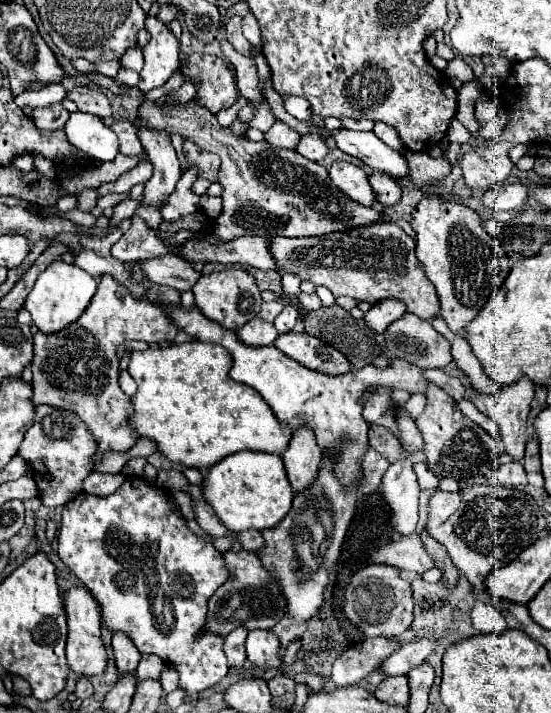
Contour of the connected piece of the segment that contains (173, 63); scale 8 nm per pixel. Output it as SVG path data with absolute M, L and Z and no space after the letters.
M147 16L145 28L151 34L151 42L143 48L145 66L141 70L139 88L149 92L151 88L163 86L179 66L179 40L157 16Z

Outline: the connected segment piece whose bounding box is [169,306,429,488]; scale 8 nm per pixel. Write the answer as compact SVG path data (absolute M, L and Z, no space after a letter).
M183 306L171 308L171 320L173 324L181 330L185 330L191 336L197 336L203 342L213 342L223 348L233 356L233 370L229 376L235 382L243 382L251 388L255 388L263 400L271 406L273 414L277 420L285 426L291 428L291 434L297 432L297 428L307 426L321 448L323 454L329 454L333 458L333 470L337 480L341 482L343 488L351 486L361 486L363 482L363 456L369 450L369 424L363 418L363 406L375 394L377 388L391 388L391 390L407 390L411 394L415 392L425 392L429 386L429 380L423 376L423 370L407 360L393 358L389 360L387 368L377 368L377 366L365 366L361 370L351 370L341 376L327 376L327 374L315 374L313 370L307 370L287 358L283 352L275 350L275 346L267 348L249 348L243 346L237 338L235 332L223 330L219 324L211 322L205 318L197 308L191 312L185 312Z

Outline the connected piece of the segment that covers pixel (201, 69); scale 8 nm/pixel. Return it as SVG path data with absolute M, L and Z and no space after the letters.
M191 54L183 72L187 80L193 80L195 84L197 80L201 80L195 100L201 106L207 106L211 112L229 108L239 98L235 76L231 74L223 58L215 58L209 54Z

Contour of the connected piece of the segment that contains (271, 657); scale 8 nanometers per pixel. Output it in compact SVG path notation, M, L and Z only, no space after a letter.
M253 630L245 642L247 660L259 668L279 668L279 640L271 630Z

